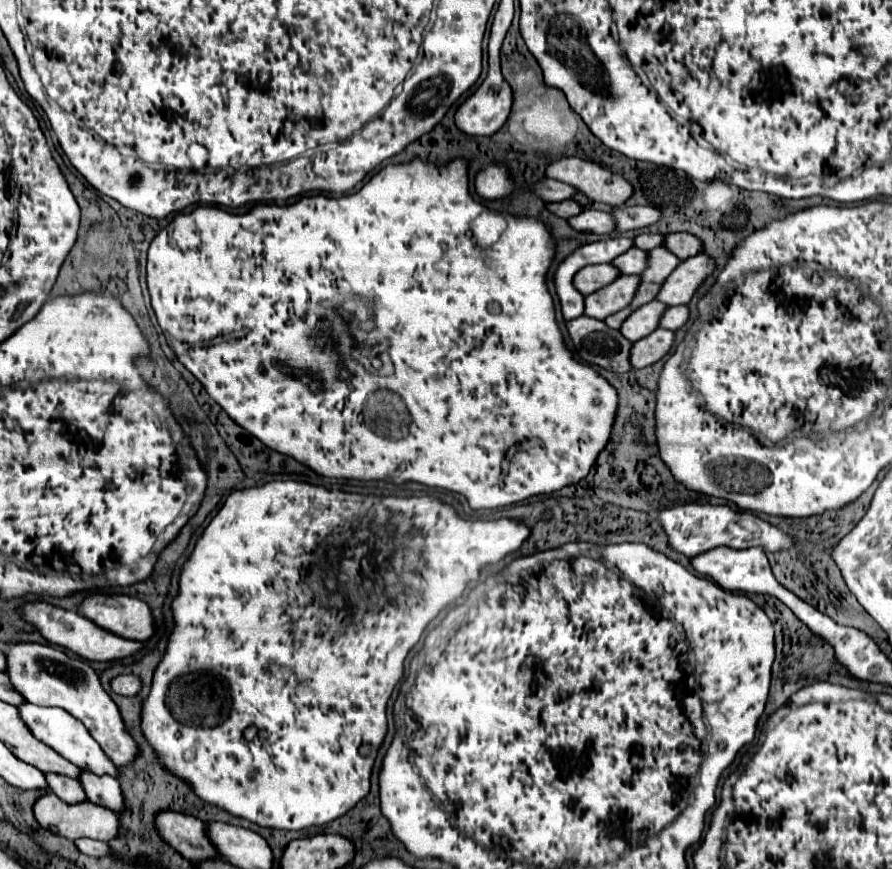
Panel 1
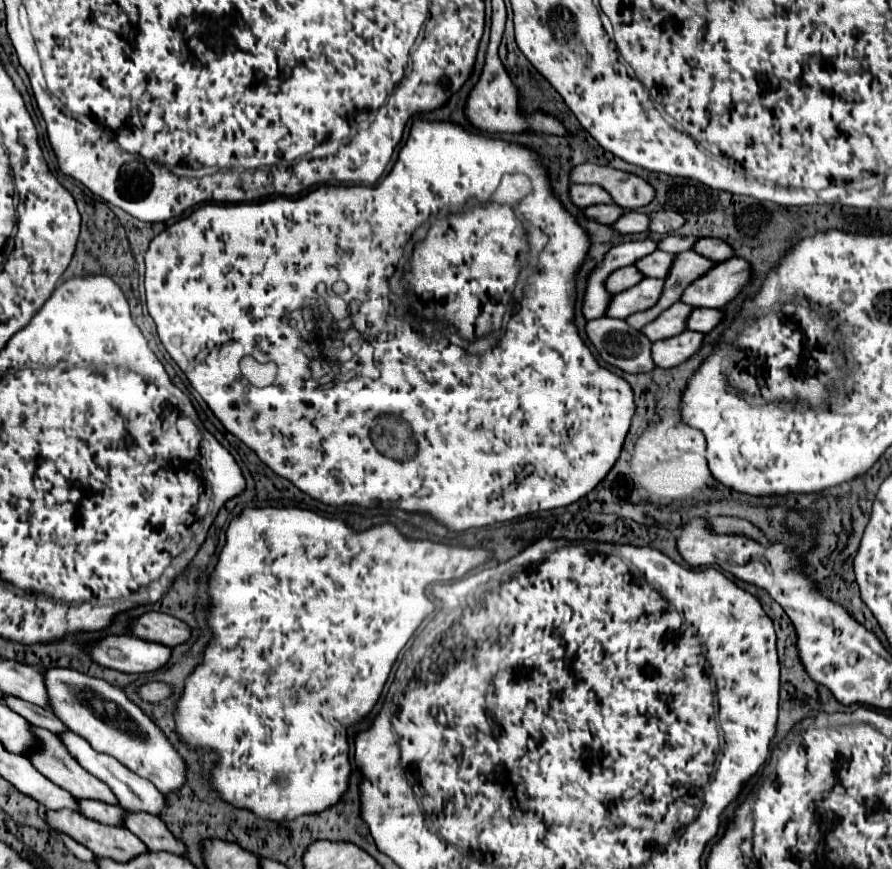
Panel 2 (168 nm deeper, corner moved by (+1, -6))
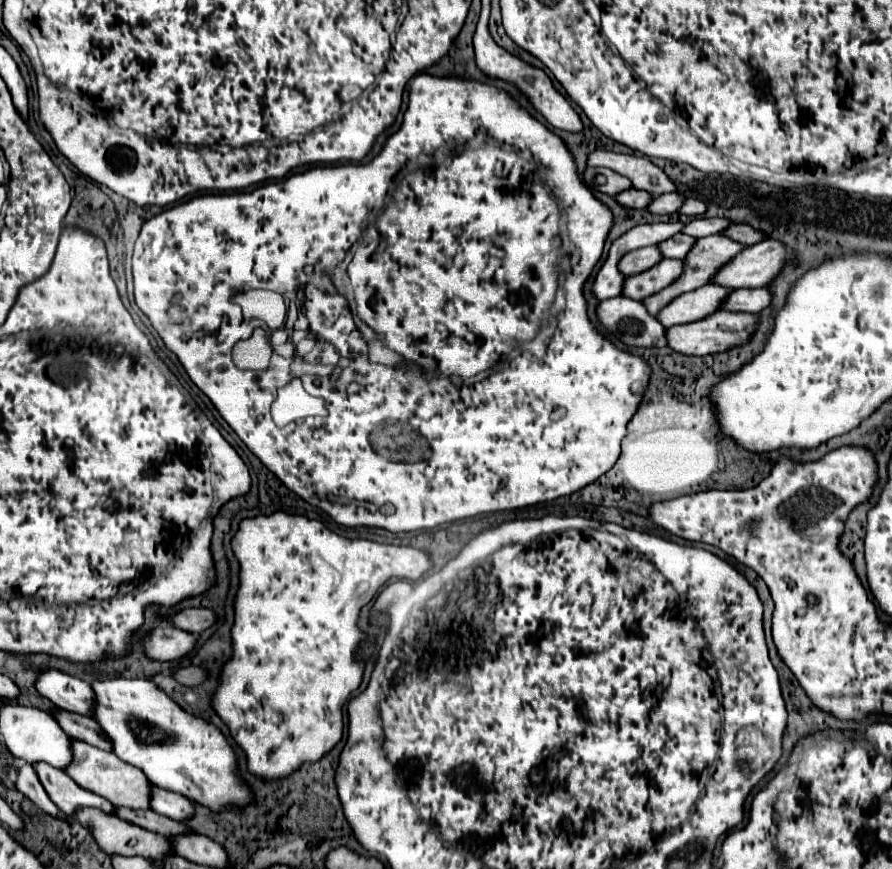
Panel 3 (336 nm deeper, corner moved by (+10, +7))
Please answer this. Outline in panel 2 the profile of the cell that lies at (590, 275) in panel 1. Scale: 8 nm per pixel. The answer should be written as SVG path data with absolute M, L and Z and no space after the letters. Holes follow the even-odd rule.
M630 265L630 267L622 267L622 269L614 271L614 273L608 277L606 287L608 287L610 293L616 295L616 293L620 293L620 291L626 291L626 289L634 287L634 285L640 283L642 279L644 279L644 275L640 273L640 269L634 267L634 265Z

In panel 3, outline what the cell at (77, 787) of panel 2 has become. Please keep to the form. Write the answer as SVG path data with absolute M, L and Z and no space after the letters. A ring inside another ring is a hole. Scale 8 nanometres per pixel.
M71 738L71 750L73 750L73 760L65 768L65 772L75 782L79 782L81 788L87 788L87 790L95 792L97 796L109 800L115 806L147 810L147 794L149 794L151 782L145 778L145 774L139 768L127 766L125 762L119 762L119 758L115 758L115 754L99 750L91 744L75 740L75 738Z

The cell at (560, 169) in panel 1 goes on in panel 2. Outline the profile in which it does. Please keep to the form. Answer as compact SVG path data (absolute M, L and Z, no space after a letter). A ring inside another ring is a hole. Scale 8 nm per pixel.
M578 165L572 171L572 183L594 183L604 187L612 195L614 203L624 207L624 211L640 209L656 197L656 191L652 191L652 185L646 179L610 165Z

